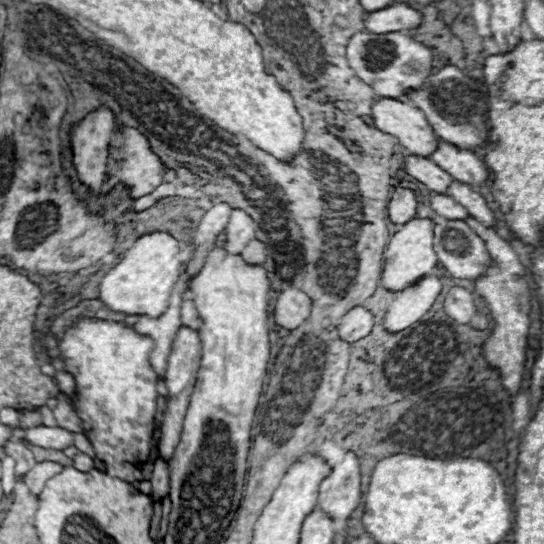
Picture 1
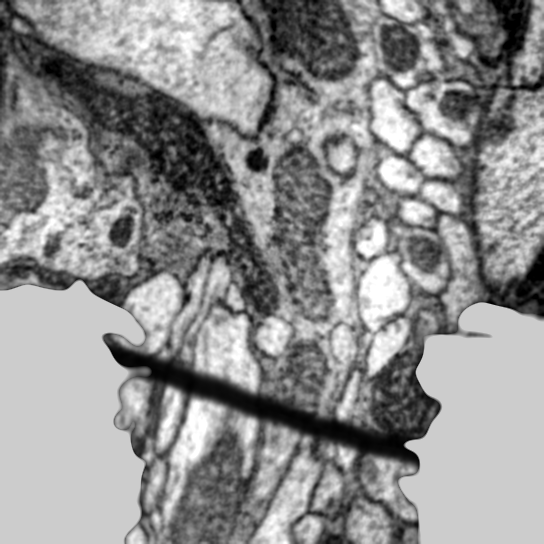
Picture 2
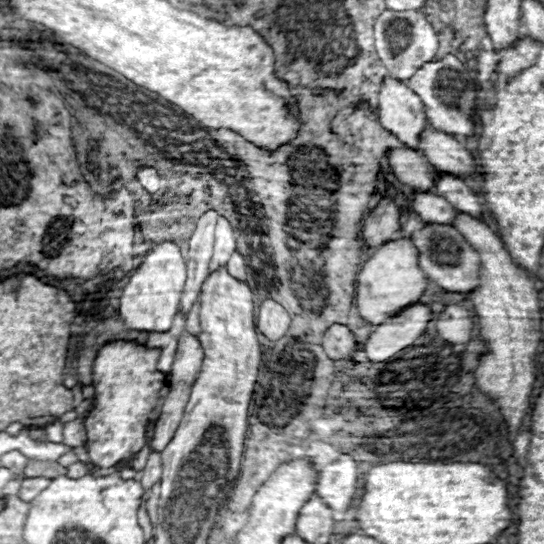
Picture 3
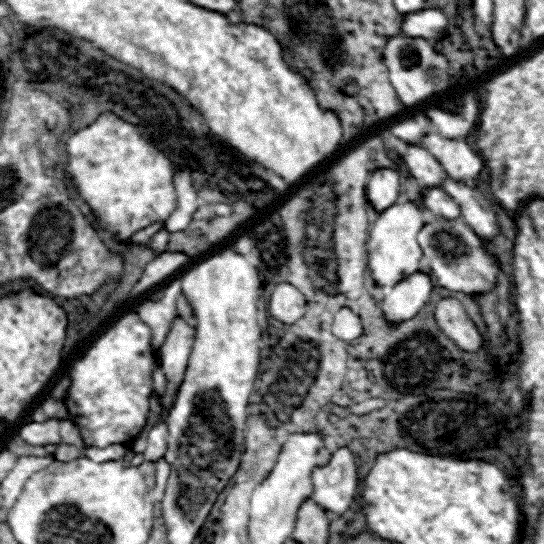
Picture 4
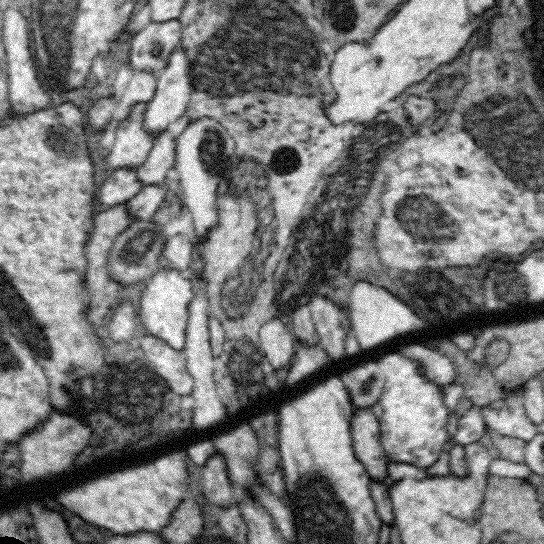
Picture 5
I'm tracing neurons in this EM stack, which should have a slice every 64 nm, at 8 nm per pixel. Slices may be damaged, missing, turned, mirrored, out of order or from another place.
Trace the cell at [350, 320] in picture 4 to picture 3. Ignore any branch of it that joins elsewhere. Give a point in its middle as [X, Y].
[339, 345]

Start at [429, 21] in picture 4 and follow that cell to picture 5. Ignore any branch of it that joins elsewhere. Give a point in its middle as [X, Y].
[166, 7]

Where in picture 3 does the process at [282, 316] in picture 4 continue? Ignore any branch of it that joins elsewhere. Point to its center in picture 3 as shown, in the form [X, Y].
[273, 323]

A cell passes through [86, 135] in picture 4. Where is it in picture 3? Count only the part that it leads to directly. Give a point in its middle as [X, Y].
[148, 177]

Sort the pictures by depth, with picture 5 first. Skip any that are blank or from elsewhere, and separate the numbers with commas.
5, 2, 3, 1, 4

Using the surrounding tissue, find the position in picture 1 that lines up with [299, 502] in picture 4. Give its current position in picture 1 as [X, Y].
[305, 524]

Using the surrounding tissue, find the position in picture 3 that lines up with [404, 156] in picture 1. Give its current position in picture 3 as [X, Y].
[399, 155]

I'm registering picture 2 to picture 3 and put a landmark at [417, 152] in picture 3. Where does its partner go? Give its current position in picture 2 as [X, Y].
[413, 166]

